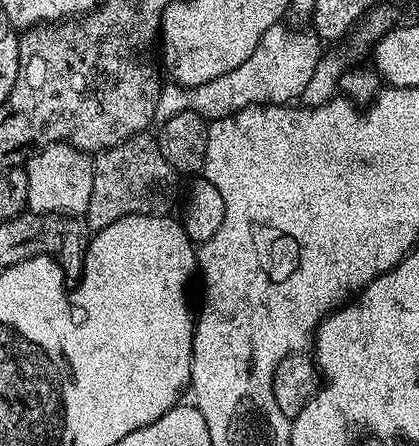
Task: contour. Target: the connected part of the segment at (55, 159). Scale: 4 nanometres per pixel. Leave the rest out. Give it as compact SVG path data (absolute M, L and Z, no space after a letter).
M49 144L29 157L24 165L27 174L28 211L42 216L77 218L88 213L93 185L94 157L70 144Z

